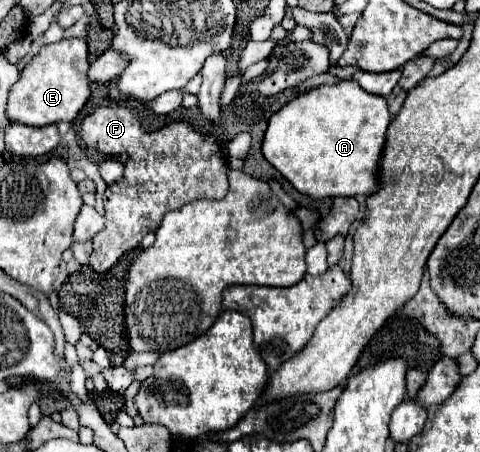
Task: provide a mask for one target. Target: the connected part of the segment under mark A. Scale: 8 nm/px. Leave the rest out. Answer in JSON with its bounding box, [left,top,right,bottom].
[263,78,391,198]

